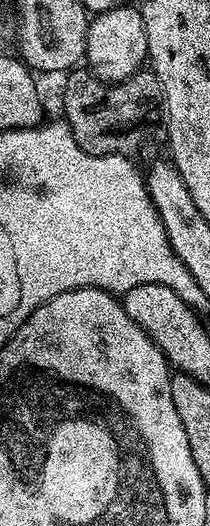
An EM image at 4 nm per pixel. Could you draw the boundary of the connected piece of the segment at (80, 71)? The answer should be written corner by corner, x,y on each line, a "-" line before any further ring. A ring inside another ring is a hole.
76,68
64,82
64,114
78,148
94,156
103,154
135,155
140,146
140,134
136,129
144,122
152,101
161,97
160,82
151,69
141,68
123,82
105,85
95,74
84,68
-
69,77
69,78
68,78

